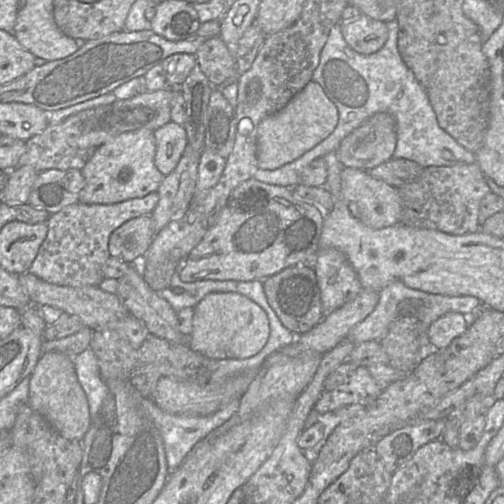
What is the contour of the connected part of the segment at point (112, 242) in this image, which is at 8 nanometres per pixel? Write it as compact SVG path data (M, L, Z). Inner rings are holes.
M151 215L136 217L125 222L113 231L109 238L108 250L110 255L114 258L118 258L129 264L139 264L144 259L155 236L156 234L152 229Z

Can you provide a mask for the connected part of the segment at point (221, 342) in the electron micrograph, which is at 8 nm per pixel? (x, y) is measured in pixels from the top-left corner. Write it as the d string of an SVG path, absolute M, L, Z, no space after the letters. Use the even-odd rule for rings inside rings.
M233 292L211 293L194 308L190 348L210 359L243 359L258 354L270 337L266 312L254 301Z

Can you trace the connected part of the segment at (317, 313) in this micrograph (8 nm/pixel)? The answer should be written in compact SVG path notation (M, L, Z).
M296 265L263 280L264 291L270 306L281 323L295 335L314 328L323 318L320 289L313 266Z

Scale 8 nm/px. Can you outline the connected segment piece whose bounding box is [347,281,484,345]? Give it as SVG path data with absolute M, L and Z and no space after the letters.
M394 281L379 291L379 301L364 320L351 329L347 338L358 345L366 341L377 341L383 339L389 330L390 325L402 315L412 315L417 319L417 336L420 339L428 333L430 325L442 315L449 312L458 312L472 316L477 310L484 306L482 302L474 296L448 296L442 294L432 294L418 289L410 288L401 281Z

